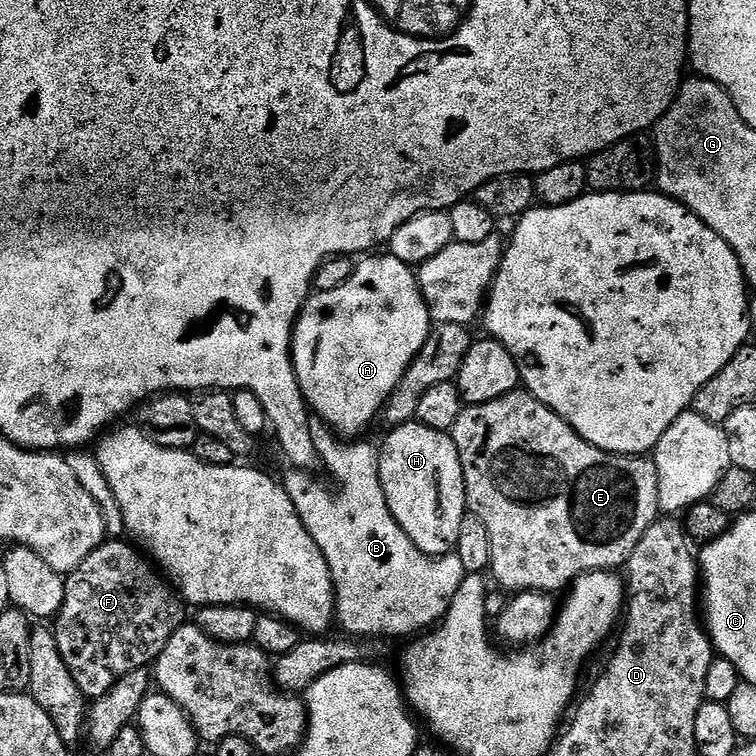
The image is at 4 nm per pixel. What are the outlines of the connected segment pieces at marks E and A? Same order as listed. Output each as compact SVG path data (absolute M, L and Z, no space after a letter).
M517 390L502 398L494 398L494 402L470 404L458 414L458 422L454 422L451 433L454 446L458 450L458 458L462 462L462 474L466 486L467 511L477 516L486 526L486 534L490 534L490 576L496 579L508 594L521 592L542 592L545 594L563 593L577 576L584 572L606 572L620 570L628 563L628 555L638 546L642 534L661 515L658 500L658 474L651 459L643 455L626 456L615 452L603 452L595 448L589 440L583 440L554 409L547 408L537 396L527 390Z
M368 254L364 260L355 265L352 270L352 277L346 282L346 286L338 286L338 290L329 292L316 292L305 304L300 319L296 322L296 327L292 333L292 365L296 368L296 377L300 383L300 389L304 391L304 398L308 401L309 409L315 415L335 430L341 437L356 438L359 432L364 432L372 424L375 416L379 417L383 413L388 399L392 396L393 390L398 386L398 382L406 374L406 370L412 367L412 362L422 350L422 346L428 340L428 334L434 327L432 315L428 313L428 304L424 301L424 296L420 292L420 282L413 265L402 262L396 256L385 254Z

